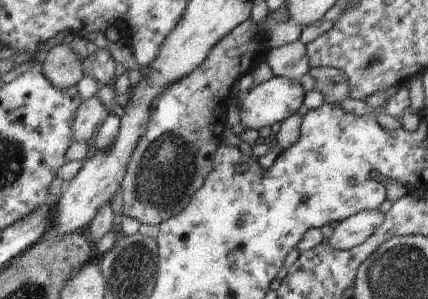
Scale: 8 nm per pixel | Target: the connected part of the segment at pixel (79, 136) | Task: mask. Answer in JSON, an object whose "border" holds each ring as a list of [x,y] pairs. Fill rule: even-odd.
{"border":[[[96,94],[83,100],[73,123],[73,142],[92,142],[98,128],[111,114],[111,109],[106,107]]]}

